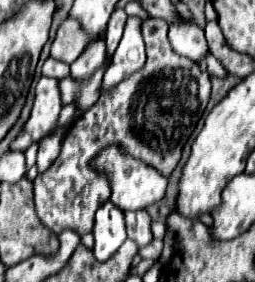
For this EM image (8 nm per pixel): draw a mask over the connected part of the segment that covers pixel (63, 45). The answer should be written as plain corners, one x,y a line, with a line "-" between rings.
68,16
66,22
62,22
62,26
58,28
58,34
52,42
50,56
70,64
74,62
74,58
78,58
78,54
82,54
82,46
86,46
86,42
90,42
90,38
86,38
86,34
78,30
78,22
74,22

